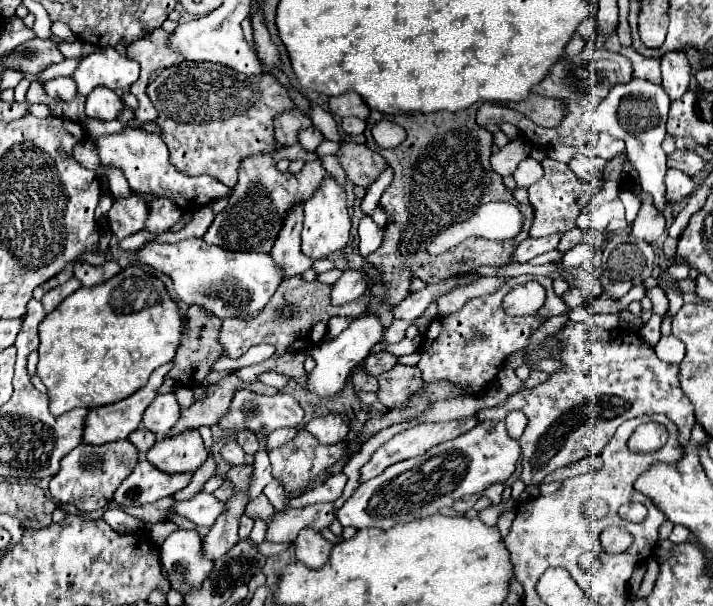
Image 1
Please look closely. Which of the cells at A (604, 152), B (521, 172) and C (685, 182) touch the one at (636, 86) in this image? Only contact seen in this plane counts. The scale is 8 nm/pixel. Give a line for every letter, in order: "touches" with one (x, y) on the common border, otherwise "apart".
A: touches (616, 138)
B: apart
C: touches (664, 188)

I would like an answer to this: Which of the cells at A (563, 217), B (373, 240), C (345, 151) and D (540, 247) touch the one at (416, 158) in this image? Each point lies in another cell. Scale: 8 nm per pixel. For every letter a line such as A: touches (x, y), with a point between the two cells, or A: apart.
A: touches (534, 217)
B: touches (380, 245)
C: touches (377, 151)
D: touches (517, 246)

